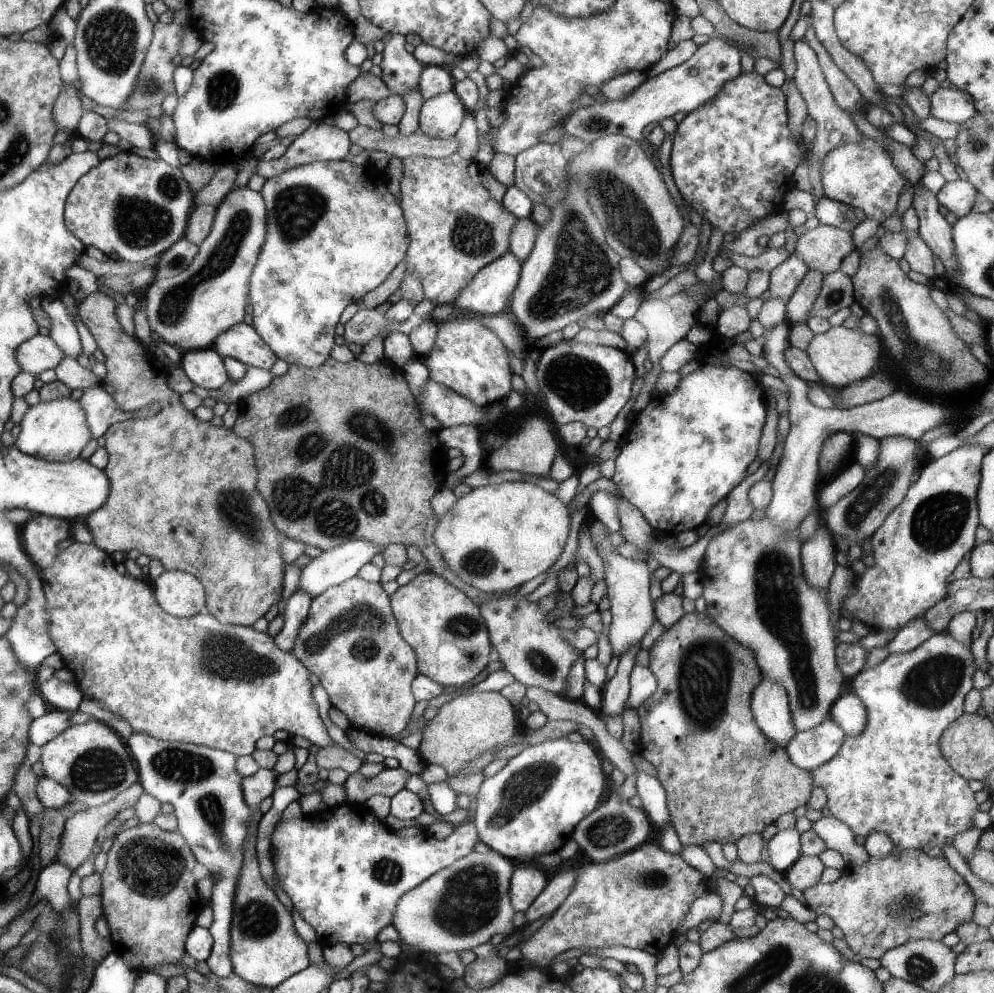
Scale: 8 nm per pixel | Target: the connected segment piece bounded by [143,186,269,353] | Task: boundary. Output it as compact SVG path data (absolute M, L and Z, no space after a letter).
M234 187L217 206L215 222L206 240L199 244L198 254L183 272L168 278L156 278L148 286L143 303L150 332L158 334L160 340L174 346L181 353L212 347L215 338L246 318L246 306L251 302L251 274L255 270L260 249L267 240L267 214L263 195L249 187Z

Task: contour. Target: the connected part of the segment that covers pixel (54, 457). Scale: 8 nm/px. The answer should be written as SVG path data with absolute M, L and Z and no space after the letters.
M73 395L59 398L52 402L42 401L29 407L23 421L22 431L16 444L26 454L46 459L50 462L71 463L79 459L84 448L95 438L91 432L88 413L81 400L75 400Z

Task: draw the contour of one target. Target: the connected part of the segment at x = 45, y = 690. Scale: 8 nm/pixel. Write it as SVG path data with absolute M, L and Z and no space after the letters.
M54 674L46 682L40 684L40 692L53 708L62 710L76 710L84 702L85 690L76 682L64 682Z

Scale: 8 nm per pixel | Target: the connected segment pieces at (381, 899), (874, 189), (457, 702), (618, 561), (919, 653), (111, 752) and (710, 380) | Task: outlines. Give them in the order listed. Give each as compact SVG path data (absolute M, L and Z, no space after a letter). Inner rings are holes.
M346 801L341 805L328 808L313 817L300 816L295 819L278 821L271 838L271 846L274 848L273 866L275 867L277 880L289 894L293 908L298 911L300 916L315 930L317 934L317 943L320 944L322 948L334 945L335 943L346 943L350 946L352 946L352 944L360 944L360 946L368 948L376 942L376 938L379 936L379 932L384 926L393 924L396 905L399 904L400 897L403 897L409 890L415 889L419 884L426 881L427 878L438 873L439 870L450 866L452 863L458 861L459 858L471 853L474 844L478 841L479 833L474 824L474 816L469 822L464 822L464 824L454 827L453 833L450 834L447 839L437 839L435 835L429 835L427 831L423 831L422 834L418 834L418 836L415 837L402 837L396 834L387 824L383 823L378 816L375 817L371 812L368 812L368 809L364 804Z
M864 136L859 143L833 148L820 164L824 196L860 210L883 223L896 212L902 188L908 181L886 149L876 140Z
M482 691L462 694L444 703L434 718L423 722L422 740L417 750L424 763L443 766L450 778L461 775L470 761L487 753L487 750L504 746L516 734L516 728L518 720L514 708L501 693Z
M608 537L598 546L599 556L604 561L605 582L607 583L607 595L611 607L612 620L607 636L610 646L613 648L613 656L619 658L629 650L631 646L640 643L642 637L657 620L655 615L655 603L650 597L651 573L644 561L624 558L615 552L614 546L610 545Z
M936 633L928 640L920 643L914 650L905 653L890 653L888 657L880 662L877 666L869 669L862 669L853 678L854 694L861 699L862 704L866 707L867 725L863 733L856 736L846 736L842 748L824 765L817 766L810 771L814 778L813 788L825 788L827 794L827 806L832 815L838 820L845 822L855 836L871 836L872 833L879 832L888 835L892 842L901 846L902 850L916 849L923 851L924 846L940 847L952 845L954 836L973 828L972 812L978 811L978 802L976 796L969 787L969 782L961 774L958 774L952 767L951 763L944 758L943 751L939 742L942 740L942 734L946 732L946 728L951 722L954 722L960 714L962 714L962 704L964 704L964 696L970 692L972 688L972 674L974 674L974 660L972 660L972 649L967 643L960 643L950 633Z
M91 721L89 723L74 725L58 738L49 742L42 748L42 763L46 776L56 779L60 784L70 788L76 805L84 803L90 807L99 807L114 800L128 790L138 780L138 770L132 762L132 756L128 752L128 743L112 726L103 721Z
M701 361L701 367L681 378L672 394L652 398L646 408L629 422L620 441L621 453L615 460L615 473L611 478L628 499L650 523L654 530L678 535L705 524L708 512L716 502L741 484L746 468L754 462L758 440L764 428L766 404L764 390L749 372L740 372L734 365Z

